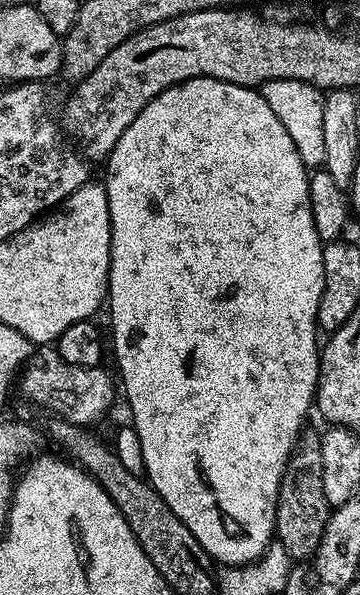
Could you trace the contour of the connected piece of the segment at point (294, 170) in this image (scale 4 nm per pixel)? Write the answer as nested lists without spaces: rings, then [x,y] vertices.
[[[191,78],[188,82],[182,82],[176,86],[170,86],[165,92],[161,92],[121,132],[121,140],[111,149],[111,153],[105,159],[107,166],[107,182],[105,181],[105,193],[109,200],[109,220],[111,221],[111,267],[109,268],[109,280],[105,283],[105,298],[111,302],[111,338],[115,341],[115,362],[119,365],[118,381],[121,383],[121,394],[127,397],[127,406],[131,409],[130,425],[134,426],[137,437],[141,439],[141,452],[145,455],[145,475],[151,487],[169,504],[173,516],[193,532],[197,544],[205,548],[205,552],[216,563],[224,562],[224,567],[248,566],[255,562],[272,545],[275,538],[275,517],[277,516],[277,500],[279,499],[279,485],[283,479],[283,473],[287,467],[287,461],[291,459],[291,453],[295,450],[295,443],[299,441],[299,435],[305,429],[303,421],[307,413],[313,410],[315,402],[315,391],[319,385],[319,356],[321,353],[320,343],[315,343],[317,335],[317,308],[321,304],[321,296],[325,288],[325,264],[323,263],[324,243],[317,236],[317,228],[313,224],[313,212],[309,208],[309,167],[301,160],[301,152],[297,144],[293,144],[293,136],[285,132],[285,124],[277,120],[273,108],[265,100],[265,96],[258,89],[250,86],[238,86],[229,84],[225,80],[216,78]]]

